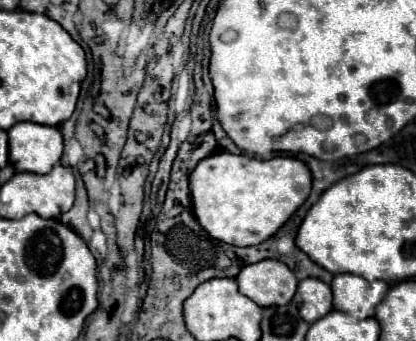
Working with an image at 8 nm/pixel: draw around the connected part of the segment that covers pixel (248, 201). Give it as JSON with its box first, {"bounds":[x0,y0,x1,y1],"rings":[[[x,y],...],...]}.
{"bounds":[189,151,311,247],"rings":[[[217,151],[199,161],[189,177],[193,213],[201,227],[215,239],[249,247],[259,245],[303,205],[311,193],[309,167],[293,157],[257,159],[249,155]]]}

